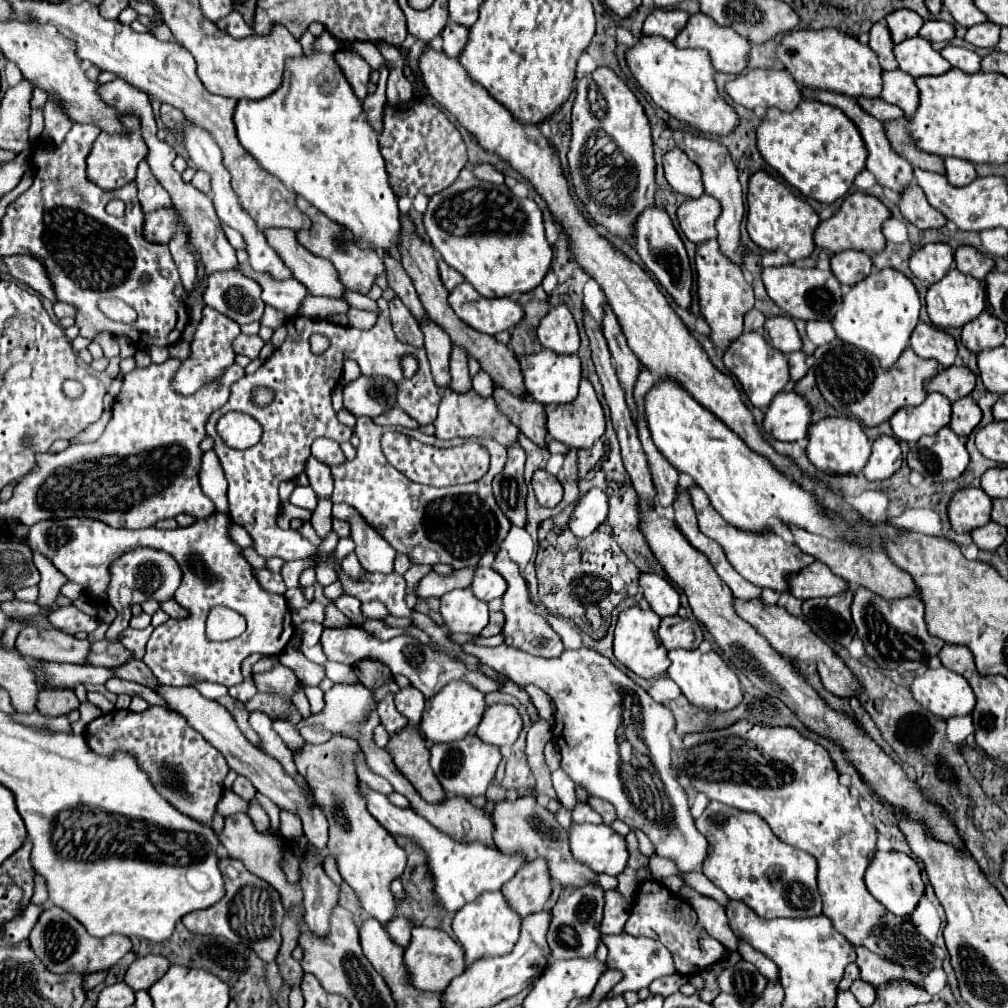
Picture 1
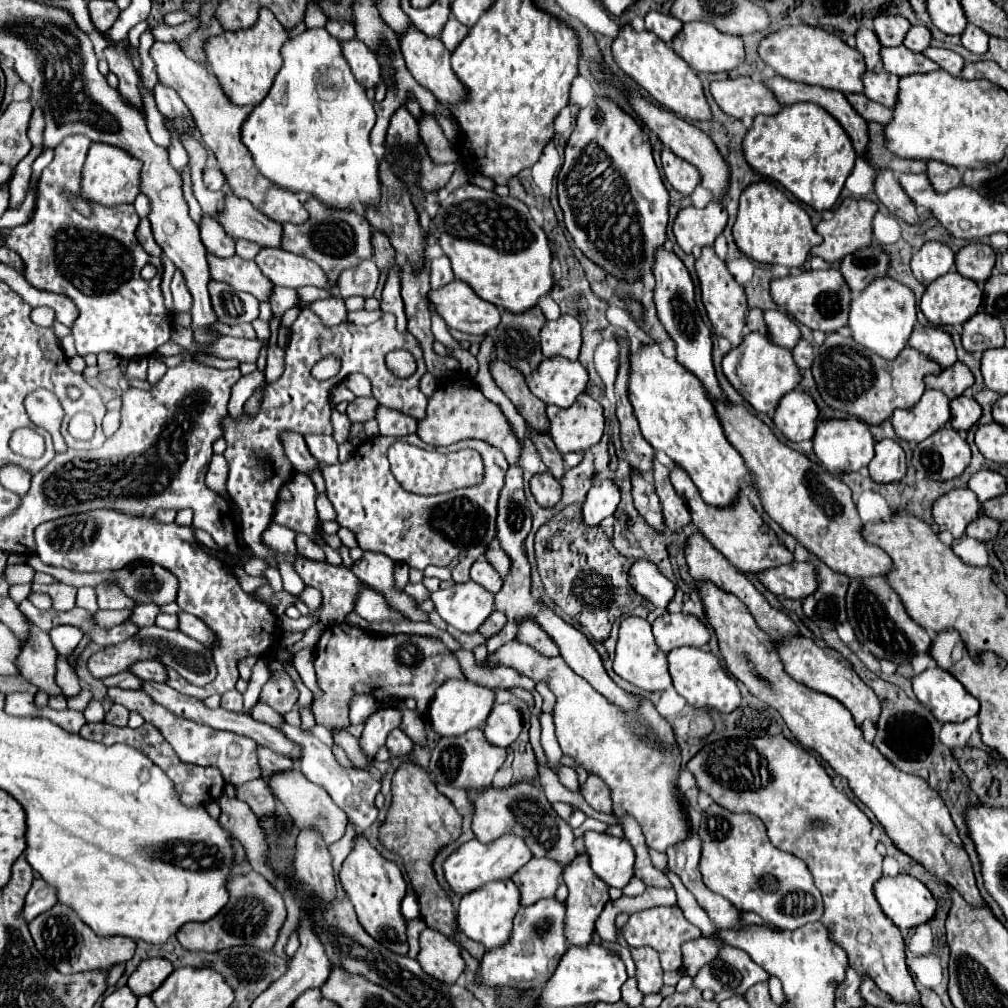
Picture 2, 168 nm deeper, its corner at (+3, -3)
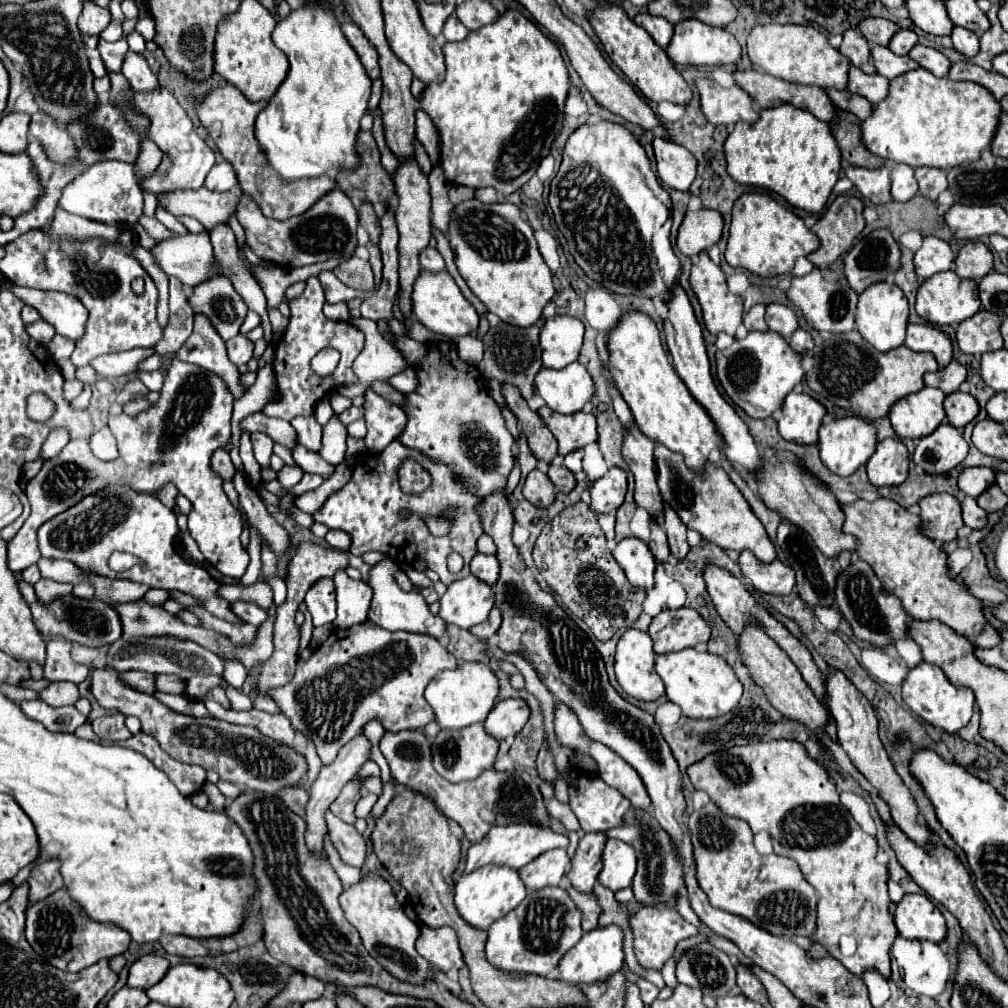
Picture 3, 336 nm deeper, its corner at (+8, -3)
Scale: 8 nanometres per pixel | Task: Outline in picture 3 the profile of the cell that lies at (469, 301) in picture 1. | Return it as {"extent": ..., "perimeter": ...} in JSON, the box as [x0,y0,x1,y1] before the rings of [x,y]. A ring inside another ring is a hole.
{"extent":[412,269,478,337],"perimeter":[[[424,269],[420,271],[420,277],[416,279],[416,285],[412,291],[412,313],[428,331],[446,335],[446,337],[462,337],[478,329],[476,309],[464,299],[452,275],[446,269],[440,273],[428,273]]]}

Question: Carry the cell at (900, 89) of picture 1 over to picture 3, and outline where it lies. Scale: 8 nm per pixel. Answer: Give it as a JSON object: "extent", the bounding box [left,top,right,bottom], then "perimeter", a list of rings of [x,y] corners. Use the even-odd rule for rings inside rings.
{"extent":[848,67,888,105],"perimeter":[[[850,67],[848,91],[866,97],[874,105],[888,95],[888,79],[884,79],[882,75],[868,75],[856,67]]]}

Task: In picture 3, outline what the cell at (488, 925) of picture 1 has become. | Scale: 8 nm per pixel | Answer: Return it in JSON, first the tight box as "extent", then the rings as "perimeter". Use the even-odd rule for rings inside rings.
{"extent":[456,865,526,931],"perimeter":[[[484,865],[484,869],[476,869],[476,873],[464,875],[456,883],[456,907],[460,915],[472,927],[482,931],[486,931],[496,919],[516,909],[524,897],[526,897],[524,881],[520,879],[516,869],[508,869],[506,865]]]}

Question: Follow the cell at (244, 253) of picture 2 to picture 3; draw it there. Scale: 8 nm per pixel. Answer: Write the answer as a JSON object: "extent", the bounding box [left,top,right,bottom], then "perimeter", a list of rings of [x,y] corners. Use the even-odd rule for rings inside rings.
{"extent":[236,189,358,267],"perimeter":[[[340,189],[330,191],[324,195],[316,205],[312,205],[304,215],[278,221],[268,219],[262,215],[260,207],[254,203],[254,199],[246,197],[246,193],[240,195],[240,205],[236,207],[236,217],[240,225],[246,231],[246,241],[252,247],[252,251],[270,263],[276,263],[280,267],[304,267],[312,263],[320,263],[332,257],[344,257],[350,255],[358,241],[356,241],[356,227],[358,227],[358,211],[350,197],[346,197]]]}

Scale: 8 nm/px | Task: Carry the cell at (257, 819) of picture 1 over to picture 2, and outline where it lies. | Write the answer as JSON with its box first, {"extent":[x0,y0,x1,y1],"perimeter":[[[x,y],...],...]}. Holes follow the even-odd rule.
{"extent":[217,795,277,885],"perimeter":[[[221,795],[217,803],[221,807],[219,825],[227,829],[237,841],[241,841],[251,869],[261,873],[273,885],[277,881],[277,873],[273,873],[273,869],[265,865],[265,847],[269,849],[269,845],[265,845],[265,831],[261,829],[261,817],[257,817],[247,803],[239,799],[229,799],[227,795]]]}

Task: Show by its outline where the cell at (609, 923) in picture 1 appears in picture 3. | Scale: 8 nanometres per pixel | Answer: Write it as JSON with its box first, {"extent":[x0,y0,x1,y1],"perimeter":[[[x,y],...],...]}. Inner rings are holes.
{"extent":[622,965,660,1006],"perimeter":[[[624,965],[622,971],[624,971],[624,975],[627,980],[639,986],[643,1003],[650,1006],[658,997],[660,992],[658,987],[646,981],[645,979],[638,978],[628,969],[628,967],[626,967],[626,965]]]}

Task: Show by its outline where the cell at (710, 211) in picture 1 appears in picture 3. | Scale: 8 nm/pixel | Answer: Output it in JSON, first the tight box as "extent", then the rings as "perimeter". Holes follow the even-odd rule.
{"extent":[676,209,722,257],"perimeter":[[[714,209],[686,211],[686,217],[678,229],[676,245],[682,255],[696,257],[704,249],[716,245],[722,237],[722,215]]]}

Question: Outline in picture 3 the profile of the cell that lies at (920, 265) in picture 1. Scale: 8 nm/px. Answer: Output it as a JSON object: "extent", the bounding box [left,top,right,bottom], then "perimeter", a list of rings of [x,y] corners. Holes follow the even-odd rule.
{"extent":[914,235,954,279],"perimeter":[[[934,235],[924,237],[922,247],[916,251],[914,257],[914,265],[916,265],[916,273],[918,277],[930,279],[932,275],[940,273],[940,271],[948,271],[954,263],[954,253],[950,249],[950,245]]]}

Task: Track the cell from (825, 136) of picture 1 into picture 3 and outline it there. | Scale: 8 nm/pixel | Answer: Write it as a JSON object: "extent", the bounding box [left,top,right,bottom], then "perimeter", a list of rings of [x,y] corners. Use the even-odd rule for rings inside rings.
{"extent":[724,105,840,213],"perimeter":[[[778,105],[762,109],[756,123],[738,121],[724,143],[726,171],[738,185],[762,187],[784,197],[792,207],[820,213],[840,177],[840,149],[828,123],[804,109]]]}

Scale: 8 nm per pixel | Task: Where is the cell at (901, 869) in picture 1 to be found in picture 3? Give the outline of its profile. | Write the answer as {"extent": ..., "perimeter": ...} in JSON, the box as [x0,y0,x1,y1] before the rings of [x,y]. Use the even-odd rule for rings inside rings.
{"extent":[894,895,946,943],"perimeter":[[[904,895],[902,903],[894,907],[894,921],[898,927],[898,933],[906,939],[918,939],[918,941],[932,941],[942,943],[946,939],[946,919],[936,909],[936,905],[926,895]]]}

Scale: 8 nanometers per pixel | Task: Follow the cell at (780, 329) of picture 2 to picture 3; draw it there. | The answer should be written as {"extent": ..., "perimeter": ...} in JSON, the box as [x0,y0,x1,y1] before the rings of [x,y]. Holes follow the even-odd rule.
{"extent":[766,303,798,339],"perimeter":[[[772,303],[766,307],[766,323],[768,329],[780,333],[784,339],[788,339],[798,329],[796,311],[780,303]]]}

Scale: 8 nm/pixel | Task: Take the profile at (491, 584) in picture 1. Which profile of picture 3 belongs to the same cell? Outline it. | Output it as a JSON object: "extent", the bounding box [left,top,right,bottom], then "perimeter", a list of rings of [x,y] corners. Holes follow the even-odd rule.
{"extent":[470,553,498,585],"perimeter":[[[476,553],[470,563],[470,569],[472,569],[472,575],[476,575],[488,585],[494,585],[498,579],[498,559],[494,555]]]}

